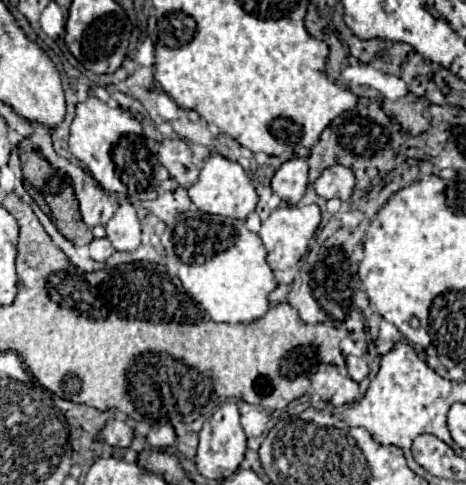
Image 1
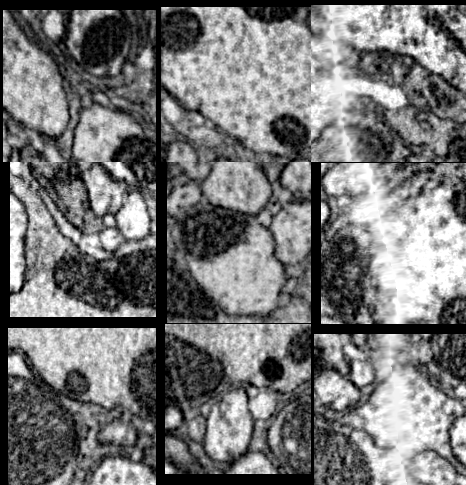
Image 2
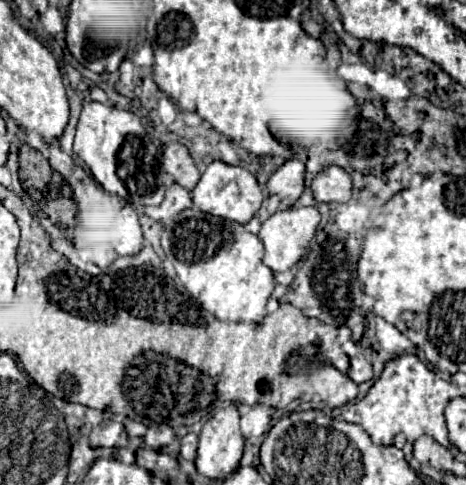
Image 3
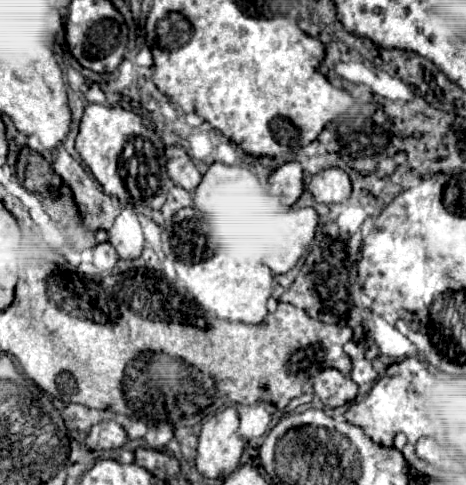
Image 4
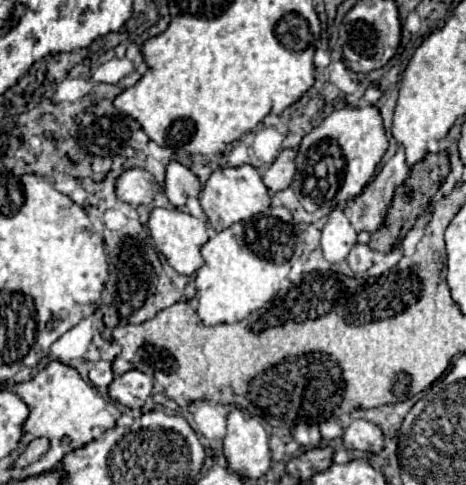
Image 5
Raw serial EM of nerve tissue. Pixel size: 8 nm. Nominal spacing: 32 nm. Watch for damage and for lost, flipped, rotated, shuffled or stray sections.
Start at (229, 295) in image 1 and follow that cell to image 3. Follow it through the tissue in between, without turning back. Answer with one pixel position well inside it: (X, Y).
(220, 262)

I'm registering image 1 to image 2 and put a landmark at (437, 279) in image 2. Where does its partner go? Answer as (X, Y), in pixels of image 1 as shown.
(427, 272)

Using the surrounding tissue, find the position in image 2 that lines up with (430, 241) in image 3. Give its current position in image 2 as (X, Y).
(441, 248)

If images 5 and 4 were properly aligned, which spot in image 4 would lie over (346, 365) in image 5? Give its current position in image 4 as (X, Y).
(119, 365)

